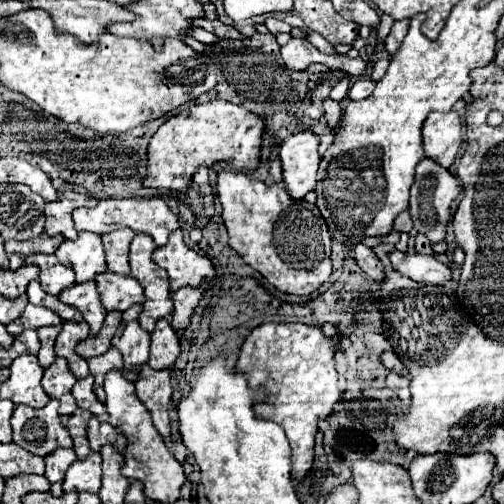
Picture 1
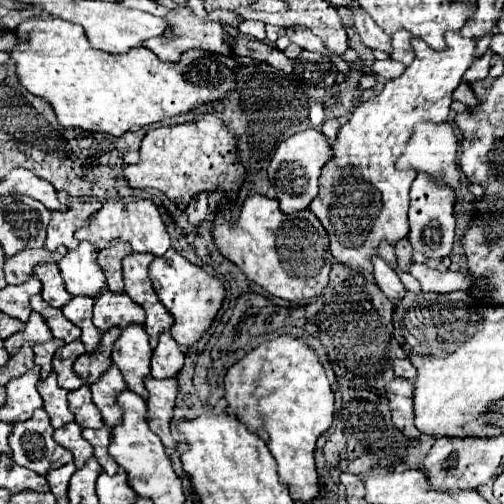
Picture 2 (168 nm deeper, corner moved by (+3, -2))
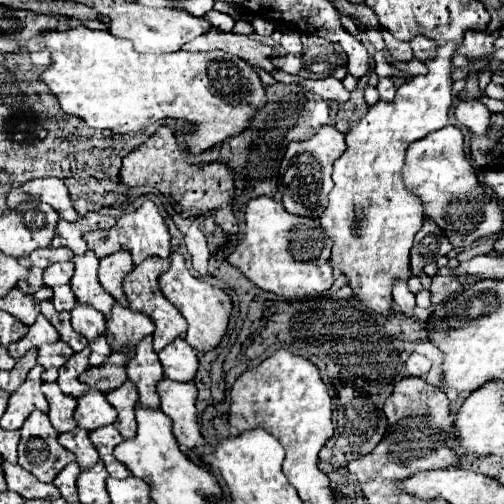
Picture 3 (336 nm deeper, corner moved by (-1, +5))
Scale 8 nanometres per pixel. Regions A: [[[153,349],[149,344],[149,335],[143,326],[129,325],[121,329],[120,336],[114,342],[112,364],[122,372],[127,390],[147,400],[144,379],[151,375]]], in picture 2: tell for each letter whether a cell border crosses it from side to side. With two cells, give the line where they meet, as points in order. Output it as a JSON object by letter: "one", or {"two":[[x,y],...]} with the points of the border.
{"A":"one"}

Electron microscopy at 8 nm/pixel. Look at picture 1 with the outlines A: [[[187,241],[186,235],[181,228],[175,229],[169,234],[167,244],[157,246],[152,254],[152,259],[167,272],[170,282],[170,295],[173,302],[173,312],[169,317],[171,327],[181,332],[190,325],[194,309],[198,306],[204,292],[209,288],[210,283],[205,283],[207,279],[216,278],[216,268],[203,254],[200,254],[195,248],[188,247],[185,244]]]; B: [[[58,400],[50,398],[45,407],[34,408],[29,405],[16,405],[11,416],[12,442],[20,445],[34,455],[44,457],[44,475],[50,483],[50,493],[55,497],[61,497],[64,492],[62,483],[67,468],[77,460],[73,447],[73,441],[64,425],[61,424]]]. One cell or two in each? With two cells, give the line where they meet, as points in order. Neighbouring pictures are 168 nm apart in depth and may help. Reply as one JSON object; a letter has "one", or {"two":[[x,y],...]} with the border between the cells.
{"A":"one","B":{"two":[[71,448],[57,447],[44,458]]}}

